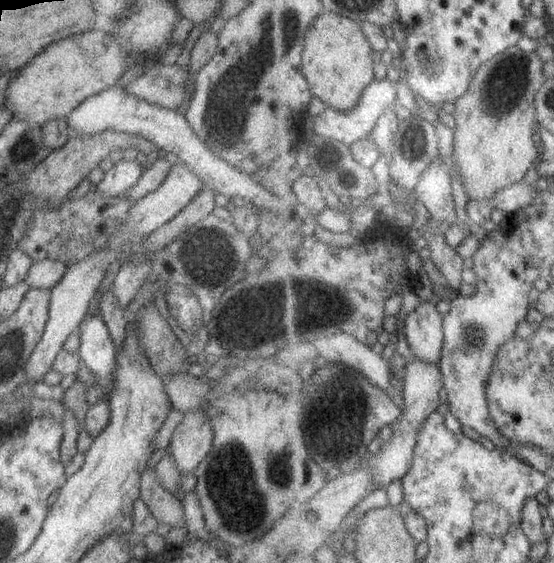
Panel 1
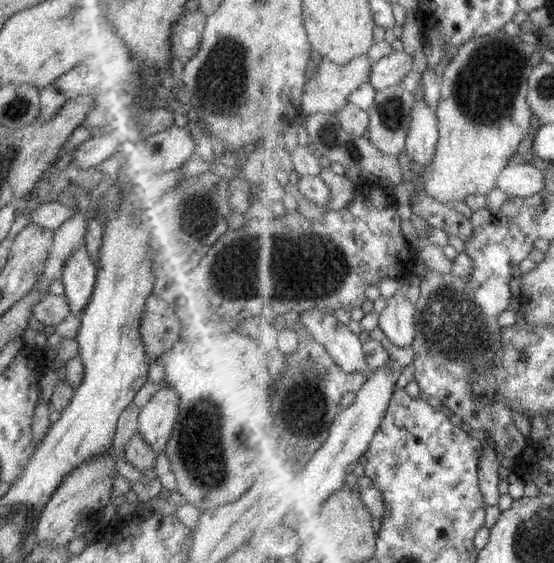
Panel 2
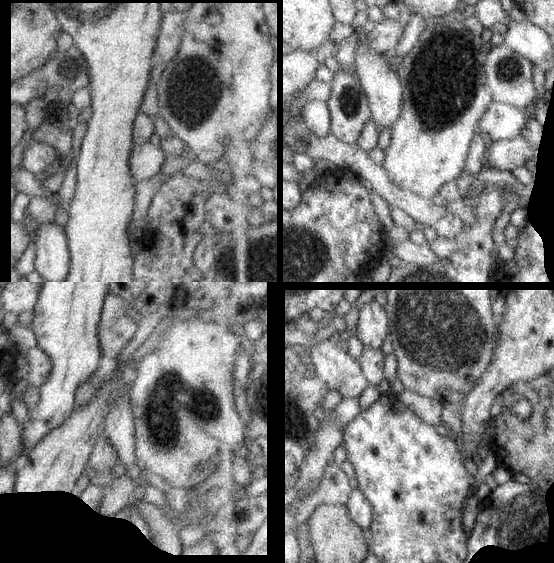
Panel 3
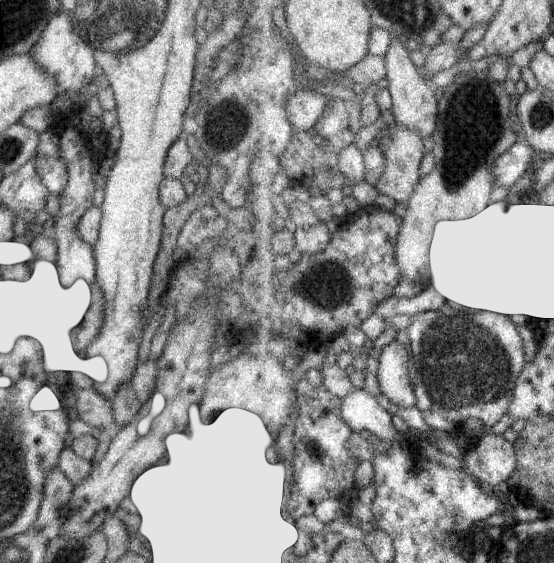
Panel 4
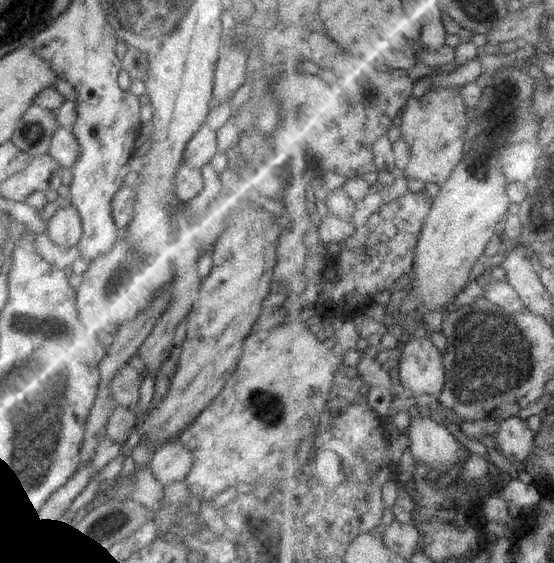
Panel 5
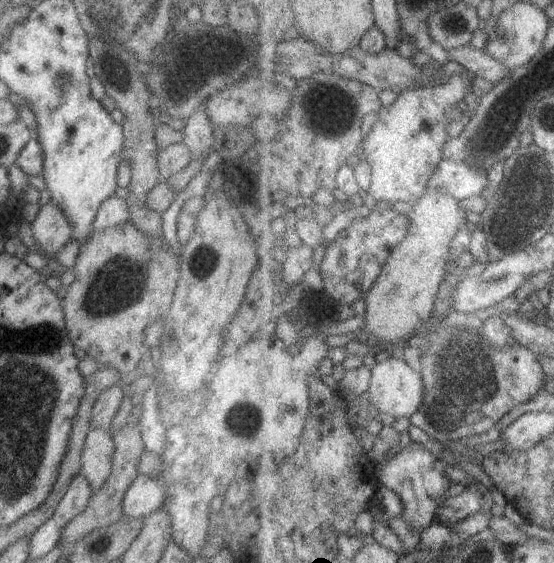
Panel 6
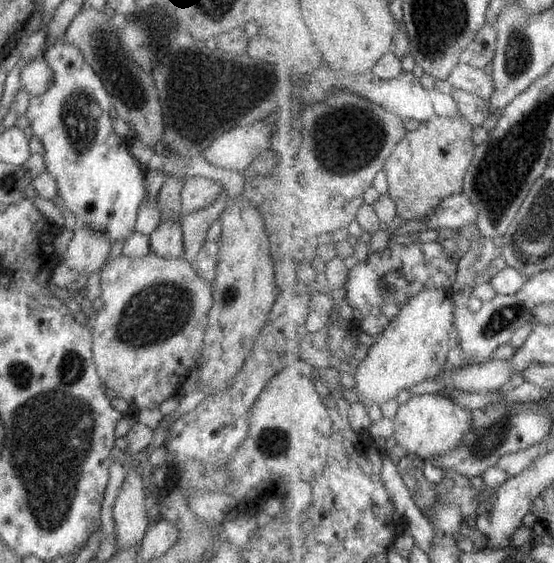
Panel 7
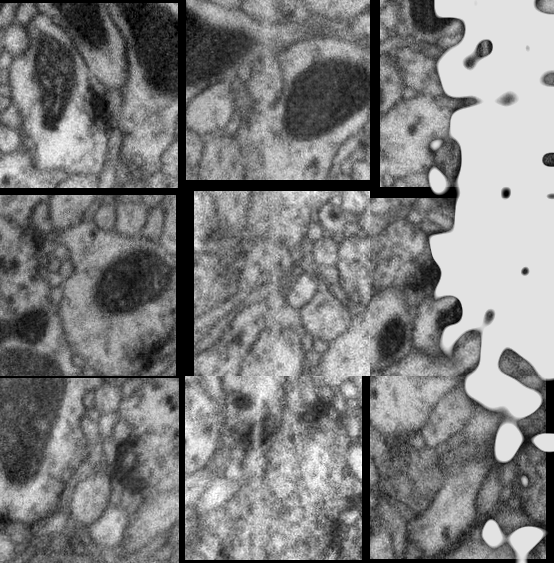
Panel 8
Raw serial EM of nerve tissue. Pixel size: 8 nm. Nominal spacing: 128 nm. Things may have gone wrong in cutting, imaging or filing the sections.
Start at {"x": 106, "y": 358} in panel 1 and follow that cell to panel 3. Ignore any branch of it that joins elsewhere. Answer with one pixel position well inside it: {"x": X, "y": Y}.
{"x": 52, "y": 255}

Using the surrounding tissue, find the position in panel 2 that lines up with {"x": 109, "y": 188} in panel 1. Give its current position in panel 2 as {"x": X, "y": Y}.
{"x": 102, "y": 144}

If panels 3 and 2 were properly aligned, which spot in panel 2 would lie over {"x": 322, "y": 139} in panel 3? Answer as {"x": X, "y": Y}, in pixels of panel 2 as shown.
{"x": 358, "y": 147}

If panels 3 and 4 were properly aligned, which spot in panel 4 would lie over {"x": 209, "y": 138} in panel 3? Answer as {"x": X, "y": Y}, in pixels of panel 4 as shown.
{"x": 235, "y": 169}

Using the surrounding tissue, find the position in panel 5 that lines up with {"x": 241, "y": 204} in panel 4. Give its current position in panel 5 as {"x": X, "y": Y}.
{"x": 272, "y": 181}

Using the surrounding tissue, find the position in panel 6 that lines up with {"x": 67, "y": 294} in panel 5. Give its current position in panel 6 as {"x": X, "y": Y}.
{"x": 48, "y": 310}

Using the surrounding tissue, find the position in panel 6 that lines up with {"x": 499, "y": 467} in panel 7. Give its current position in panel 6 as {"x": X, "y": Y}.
{"x": 470, "y": 440}

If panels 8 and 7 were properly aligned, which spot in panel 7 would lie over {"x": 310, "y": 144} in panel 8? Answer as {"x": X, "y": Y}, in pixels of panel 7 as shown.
{"x": 330, "y": 184}

